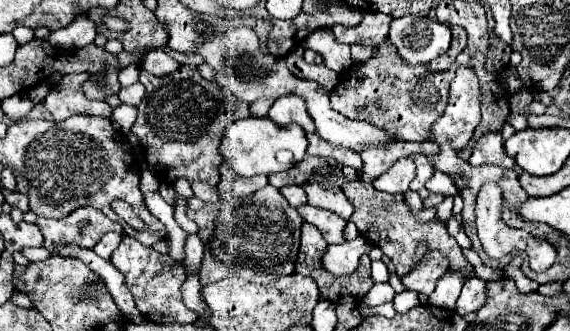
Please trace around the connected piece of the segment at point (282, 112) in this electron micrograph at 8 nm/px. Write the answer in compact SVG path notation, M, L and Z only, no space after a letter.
M287 95L281 97L279 101L273 103L273 107L269 109L269 119L277 125L289 125L289 123L297 123L301 125L307 133L315 131L315 123L311 121L311 115L307 113L305 101L297 95Z

